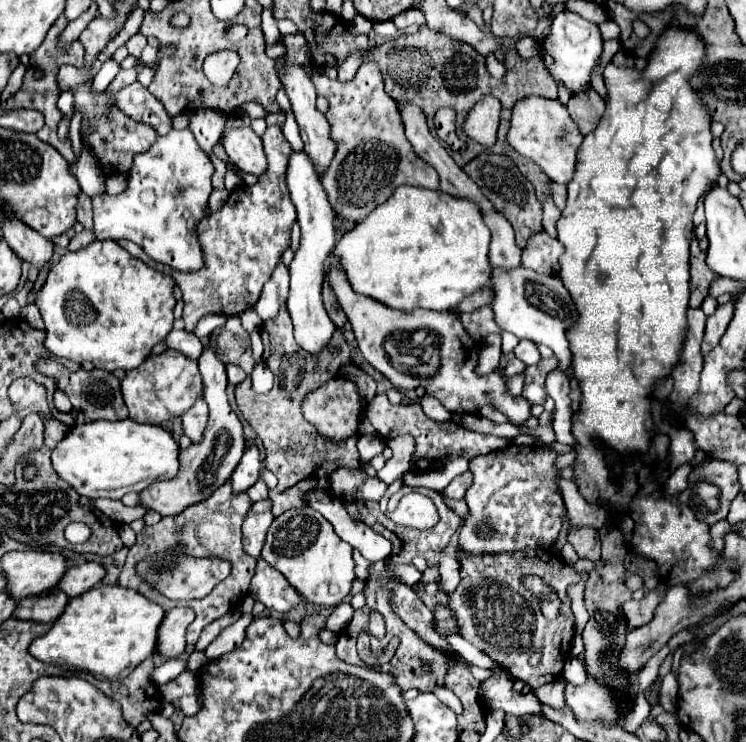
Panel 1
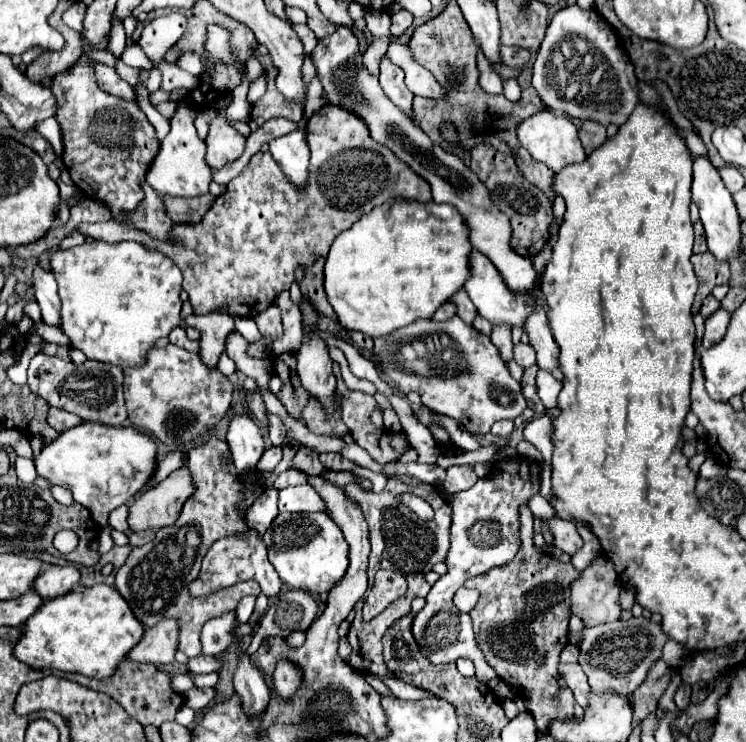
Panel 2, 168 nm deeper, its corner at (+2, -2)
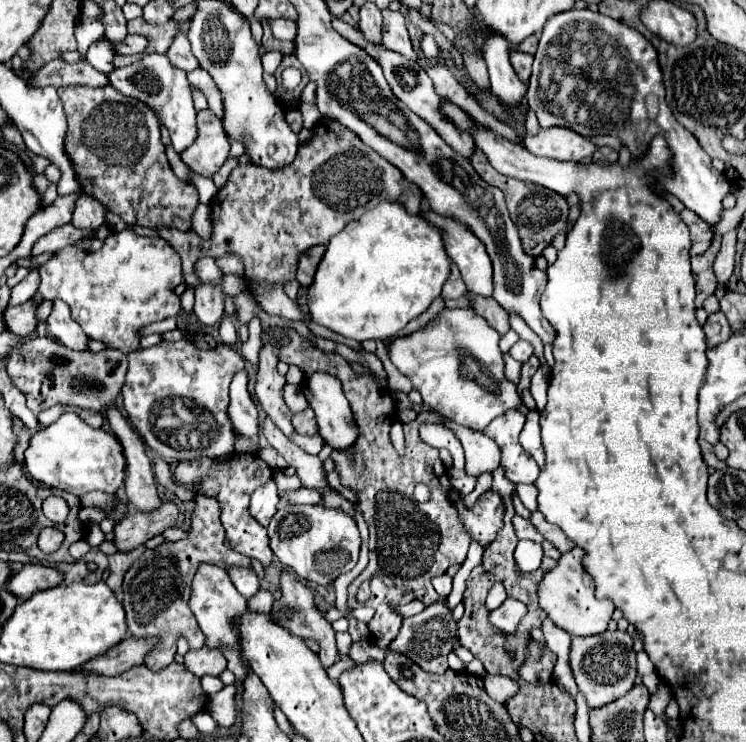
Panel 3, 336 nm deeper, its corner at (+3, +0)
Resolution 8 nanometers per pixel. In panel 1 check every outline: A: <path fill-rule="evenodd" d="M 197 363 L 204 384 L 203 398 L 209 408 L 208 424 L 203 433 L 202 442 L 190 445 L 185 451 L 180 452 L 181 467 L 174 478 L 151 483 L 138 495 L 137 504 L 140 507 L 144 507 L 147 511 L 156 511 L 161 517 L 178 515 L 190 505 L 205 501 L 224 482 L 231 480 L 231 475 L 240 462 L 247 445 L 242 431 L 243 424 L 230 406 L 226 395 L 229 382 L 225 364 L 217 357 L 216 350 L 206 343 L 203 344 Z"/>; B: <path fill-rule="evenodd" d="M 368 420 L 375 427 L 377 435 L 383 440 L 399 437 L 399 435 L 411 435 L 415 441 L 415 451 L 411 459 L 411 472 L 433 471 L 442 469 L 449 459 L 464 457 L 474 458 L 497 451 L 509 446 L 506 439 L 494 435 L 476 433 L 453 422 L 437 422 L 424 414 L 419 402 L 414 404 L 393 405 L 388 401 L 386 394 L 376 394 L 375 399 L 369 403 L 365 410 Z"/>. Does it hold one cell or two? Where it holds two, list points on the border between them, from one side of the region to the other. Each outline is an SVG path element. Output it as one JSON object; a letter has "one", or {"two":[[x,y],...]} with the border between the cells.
{"A":"one","B":"one"}

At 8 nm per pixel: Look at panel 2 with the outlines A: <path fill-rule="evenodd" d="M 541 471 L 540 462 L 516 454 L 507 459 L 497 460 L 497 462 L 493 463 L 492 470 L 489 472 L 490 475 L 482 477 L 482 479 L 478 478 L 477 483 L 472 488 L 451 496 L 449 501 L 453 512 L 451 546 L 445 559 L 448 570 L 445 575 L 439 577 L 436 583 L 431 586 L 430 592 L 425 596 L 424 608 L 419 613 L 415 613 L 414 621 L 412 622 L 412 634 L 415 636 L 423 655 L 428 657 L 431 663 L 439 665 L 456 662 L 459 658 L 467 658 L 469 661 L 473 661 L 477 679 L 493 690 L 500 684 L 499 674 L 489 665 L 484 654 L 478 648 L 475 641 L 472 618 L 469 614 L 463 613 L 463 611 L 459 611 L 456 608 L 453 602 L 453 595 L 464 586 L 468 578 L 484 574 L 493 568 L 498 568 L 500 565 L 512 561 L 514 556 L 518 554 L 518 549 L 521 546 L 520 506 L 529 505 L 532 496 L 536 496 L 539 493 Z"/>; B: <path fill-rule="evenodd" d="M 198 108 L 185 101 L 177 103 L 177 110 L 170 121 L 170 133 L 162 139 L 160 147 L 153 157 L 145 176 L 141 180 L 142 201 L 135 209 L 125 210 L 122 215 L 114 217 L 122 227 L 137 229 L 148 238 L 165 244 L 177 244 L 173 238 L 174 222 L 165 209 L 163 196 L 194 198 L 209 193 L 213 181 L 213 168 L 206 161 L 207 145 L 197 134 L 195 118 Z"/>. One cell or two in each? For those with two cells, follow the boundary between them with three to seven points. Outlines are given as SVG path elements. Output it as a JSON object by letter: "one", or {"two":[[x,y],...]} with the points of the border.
{"A":"one","B":"one"}

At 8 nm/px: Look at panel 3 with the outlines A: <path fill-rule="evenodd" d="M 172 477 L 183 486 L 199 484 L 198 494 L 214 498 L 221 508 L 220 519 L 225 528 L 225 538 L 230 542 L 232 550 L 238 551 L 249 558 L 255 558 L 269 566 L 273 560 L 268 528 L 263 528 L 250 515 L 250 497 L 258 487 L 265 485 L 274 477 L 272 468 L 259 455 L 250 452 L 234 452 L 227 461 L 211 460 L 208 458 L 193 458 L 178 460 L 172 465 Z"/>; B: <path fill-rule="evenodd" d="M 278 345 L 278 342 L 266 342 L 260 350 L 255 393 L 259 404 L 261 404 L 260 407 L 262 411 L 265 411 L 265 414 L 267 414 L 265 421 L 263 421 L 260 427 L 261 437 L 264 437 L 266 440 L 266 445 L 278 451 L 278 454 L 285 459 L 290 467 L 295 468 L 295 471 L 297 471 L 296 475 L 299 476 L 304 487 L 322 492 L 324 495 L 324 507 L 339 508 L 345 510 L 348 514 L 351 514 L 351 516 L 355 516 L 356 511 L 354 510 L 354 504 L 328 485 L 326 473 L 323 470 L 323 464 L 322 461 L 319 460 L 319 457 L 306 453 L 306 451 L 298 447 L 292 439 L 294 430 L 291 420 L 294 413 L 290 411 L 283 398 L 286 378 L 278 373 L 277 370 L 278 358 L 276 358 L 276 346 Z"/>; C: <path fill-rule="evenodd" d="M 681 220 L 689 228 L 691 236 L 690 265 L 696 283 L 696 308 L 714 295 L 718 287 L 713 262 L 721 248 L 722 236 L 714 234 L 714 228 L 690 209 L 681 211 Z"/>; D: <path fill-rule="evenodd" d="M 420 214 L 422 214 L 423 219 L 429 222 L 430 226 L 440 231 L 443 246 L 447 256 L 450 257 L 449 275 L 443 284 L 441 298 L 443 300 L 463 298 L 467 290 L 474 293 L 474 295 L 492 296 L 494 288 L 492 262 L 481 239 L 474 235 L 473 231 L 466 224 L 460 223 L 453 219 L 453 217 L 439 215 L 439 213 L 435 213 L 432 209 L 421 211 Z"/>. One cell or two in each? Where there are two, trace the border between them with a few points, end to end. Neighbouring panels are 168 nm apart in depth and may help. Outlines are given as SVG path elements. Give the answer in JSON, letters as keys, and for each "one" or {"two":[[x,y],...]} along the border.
{"A":"one","B":{"two":[[268,416],[279,429],[291,439]]},"C":{"two":[[714,234],[710,245],[703,252],[690,256]]},"D":{"two":[[450,262],[453,261],[455,263],[467,289]]}}

